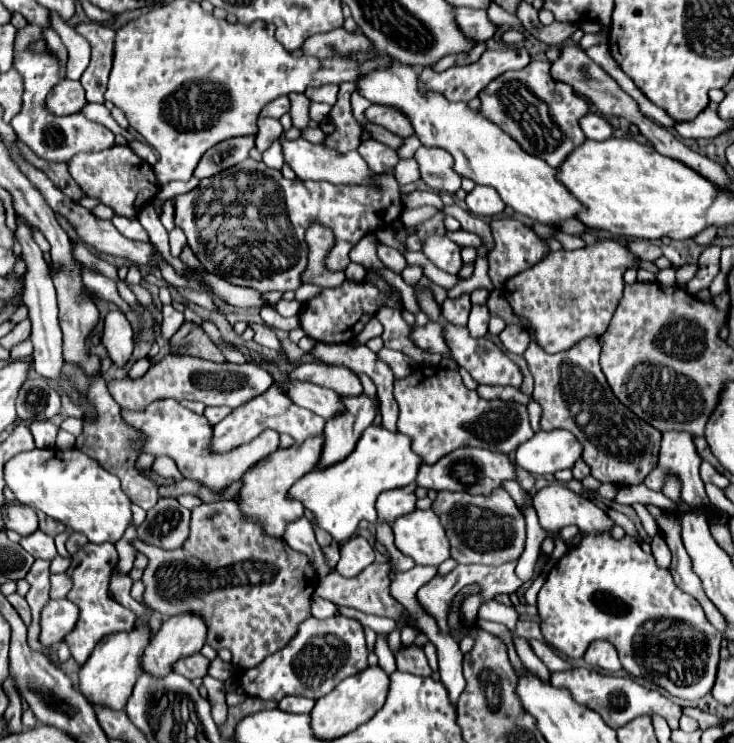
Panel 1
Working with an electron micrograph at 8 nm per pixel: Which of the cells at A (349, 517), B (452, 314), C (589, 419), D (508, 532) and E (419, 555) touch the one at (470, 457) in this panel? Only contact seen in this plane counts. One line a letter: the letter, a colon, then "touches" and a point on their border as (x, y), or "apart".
A: touches (417, 472)
B: apart
C: apart
D: touches (469, 491)
E: apart

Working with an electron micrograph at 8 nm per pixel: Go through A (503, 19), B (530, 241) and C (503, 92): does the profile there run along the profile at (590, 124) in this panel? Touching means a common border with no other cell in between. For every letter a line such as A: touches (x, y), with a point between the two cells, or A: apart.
A: apart
B: apart
C: touches (580, 125)

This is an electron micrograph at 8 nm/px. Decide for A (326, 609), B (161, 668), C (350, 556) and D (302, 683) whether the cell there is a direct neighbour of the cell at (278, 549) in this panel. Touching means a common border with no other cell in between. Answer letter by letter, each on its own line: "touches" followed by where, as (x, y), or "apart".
A: touches (309, 604)
B: touches (197, 616)
C: apart
D: touches (277, 649)

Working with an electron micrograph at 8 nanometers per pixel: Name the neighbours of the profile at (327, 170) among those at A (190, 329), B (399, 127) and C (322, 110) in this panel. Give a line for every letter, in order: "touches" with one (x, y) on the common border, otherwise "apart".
A: apart
B: apart
C: apart

